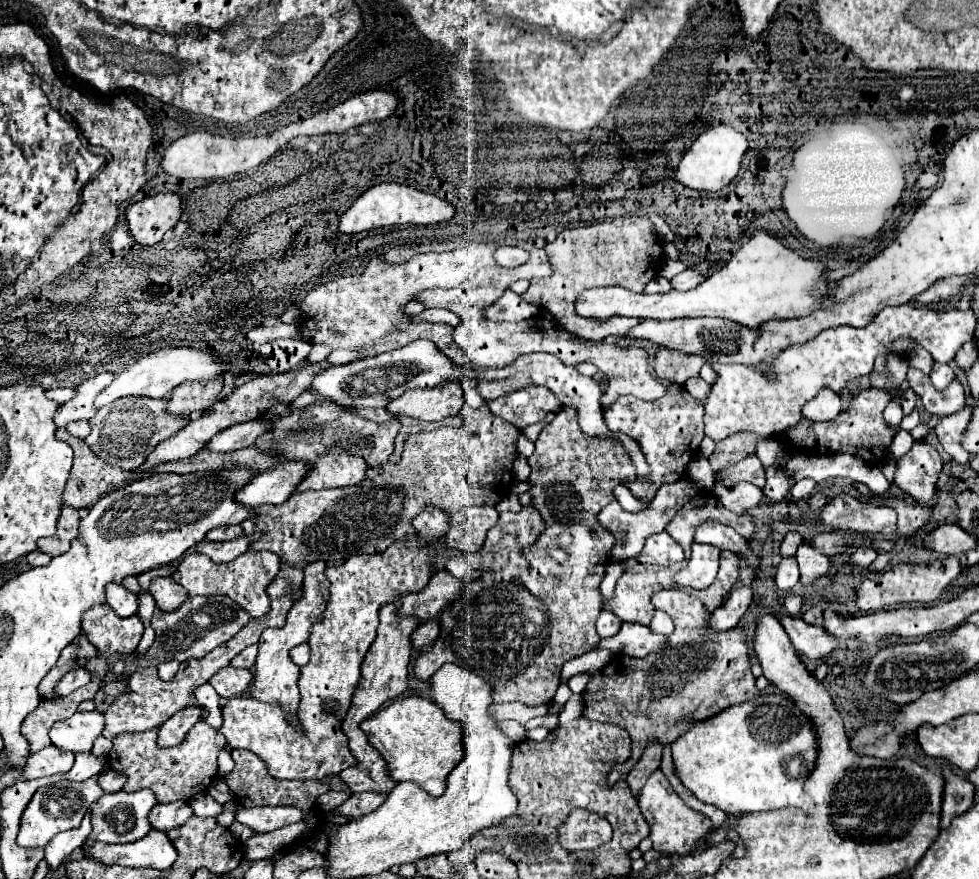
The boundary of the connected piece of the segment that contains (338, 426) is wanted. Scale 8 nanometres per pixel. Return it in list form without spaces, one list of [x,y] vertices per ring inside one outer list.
[[[332,402],[324,404],[310,404],[306,410],[298,410],[292,414],[282,414],[278,422],[274,422],[274,430],[270,434],[264,434],[258,438],[256,446],[266,446],[266,442],[278,442],[282,450],[286,450],[286,458],[296,462],[310,462],[318,454],[318,426],[328,426],[328,438],[332,444],[342,446],[344,450],[350,450],[352,454],[358,454],[366,460],[368,466],[382,466],[388,462],[390,454],[394,452],[394,438],[400,430],[400,420],[392,418],[384,424],[376,424],[370,420],[364,420],[340,406],[334,406]]]

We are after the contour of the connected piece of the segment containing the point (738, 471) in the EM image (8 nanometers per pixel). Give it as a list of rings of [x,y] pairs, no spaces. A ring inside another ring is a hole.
[[[750,456],[738,464],[734,464],[730,470],[724,470],[722,474],[716,474],[716,482],[734,486],[738,482],[750,482],[758,488],[764,488],[766,484],[766,474],[764,474],[764,466],[760,462],[758,456]]]

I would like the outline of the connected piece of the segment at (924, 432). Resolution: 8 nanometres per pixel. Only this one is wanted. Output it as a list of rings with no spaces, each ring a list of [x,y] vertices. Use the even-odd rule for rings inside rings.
[[[932,416],[932,420],[930,420],[928,424],[918,424],[914,430],[910,430],[912,438],[914,438],[914,440],[924,440],[924,438],[928,436],[928,432],[930,432],[930,430],[934,430],[934,426],[936,426],[936,422],[938,422],[938,420],[940,420],[938,416]]]

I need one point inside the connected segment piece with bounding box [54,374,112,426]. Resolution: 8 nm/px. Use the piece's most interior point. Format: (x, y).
(81, 407)

